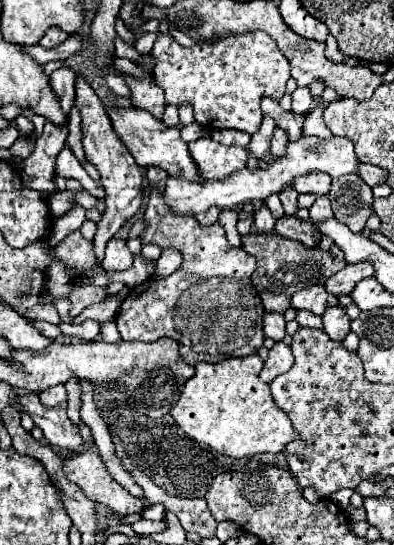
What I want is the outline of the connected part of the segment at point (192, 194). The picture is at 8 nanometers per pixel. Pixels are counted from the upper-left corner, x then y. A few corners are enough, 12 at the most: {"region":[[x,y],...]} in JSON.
{"region":[[302,137],[268,169],[236,179],[168,177],[174,215],[198,215],[266,199],[296,175],[356,173],[346,137]]}

